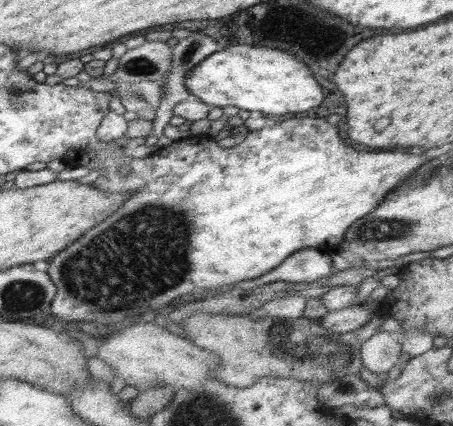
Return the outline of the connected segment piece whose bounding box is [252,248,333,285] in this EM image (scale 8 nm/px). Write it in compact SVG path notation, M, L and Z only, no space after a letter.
M304 248L304 249L299 249L296 250L296 252L293 252L289 257L285 258L285 261L281 262L279 266L271 269L271 271L259 275L257 278L252 278L252 279L257 279L257 282L259 284L264 285L267 283L272 283L272 282L293 282L293 283L303 283L303 282L315 282L316 280L319 280L320 278L323 278L325 276L329 277L331 274L333 274L333 265L331 265L331 258L329 255L324 254L317 248Z

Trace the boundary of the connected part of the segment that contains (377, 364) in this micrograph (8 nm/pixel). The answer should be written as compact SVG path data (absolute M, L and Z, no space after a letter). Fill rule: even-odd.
M375 332L371 338L360 344L360 359L363 368L378 376L384 376L397 361L404 358L400 338L388 332Z

